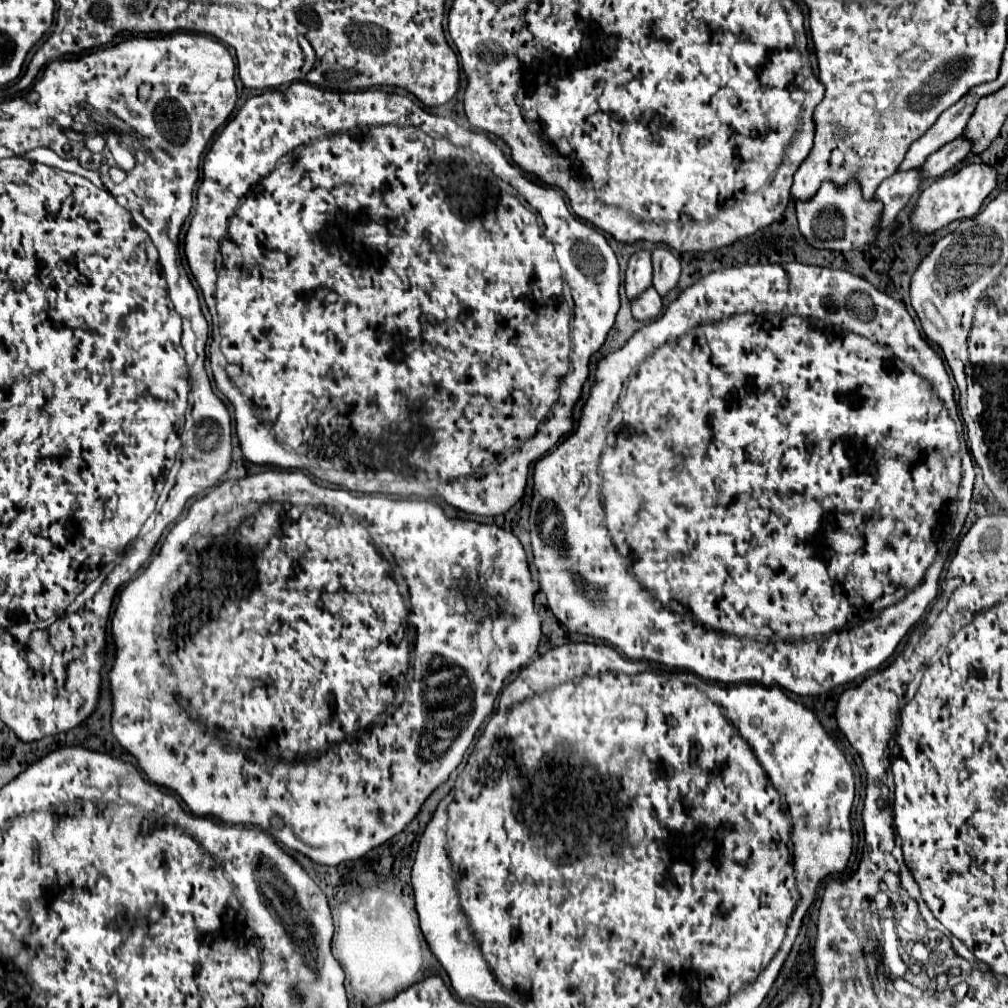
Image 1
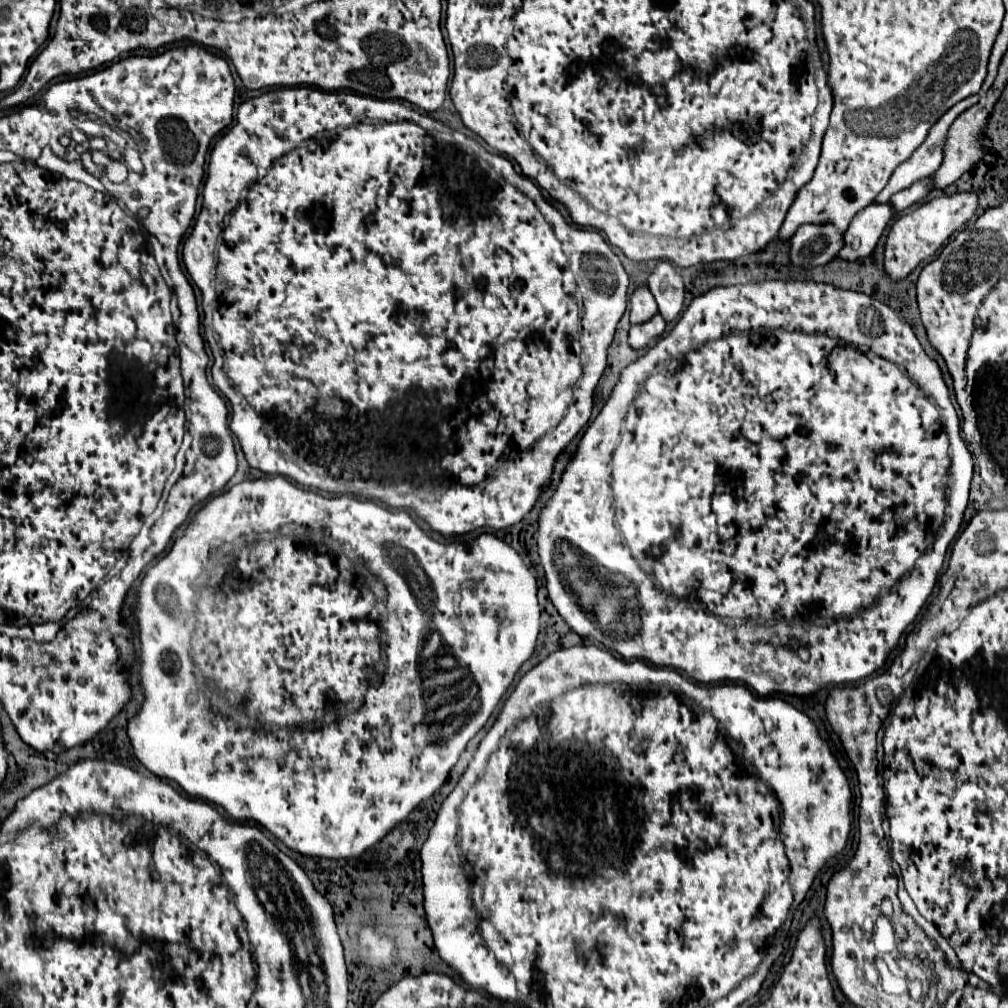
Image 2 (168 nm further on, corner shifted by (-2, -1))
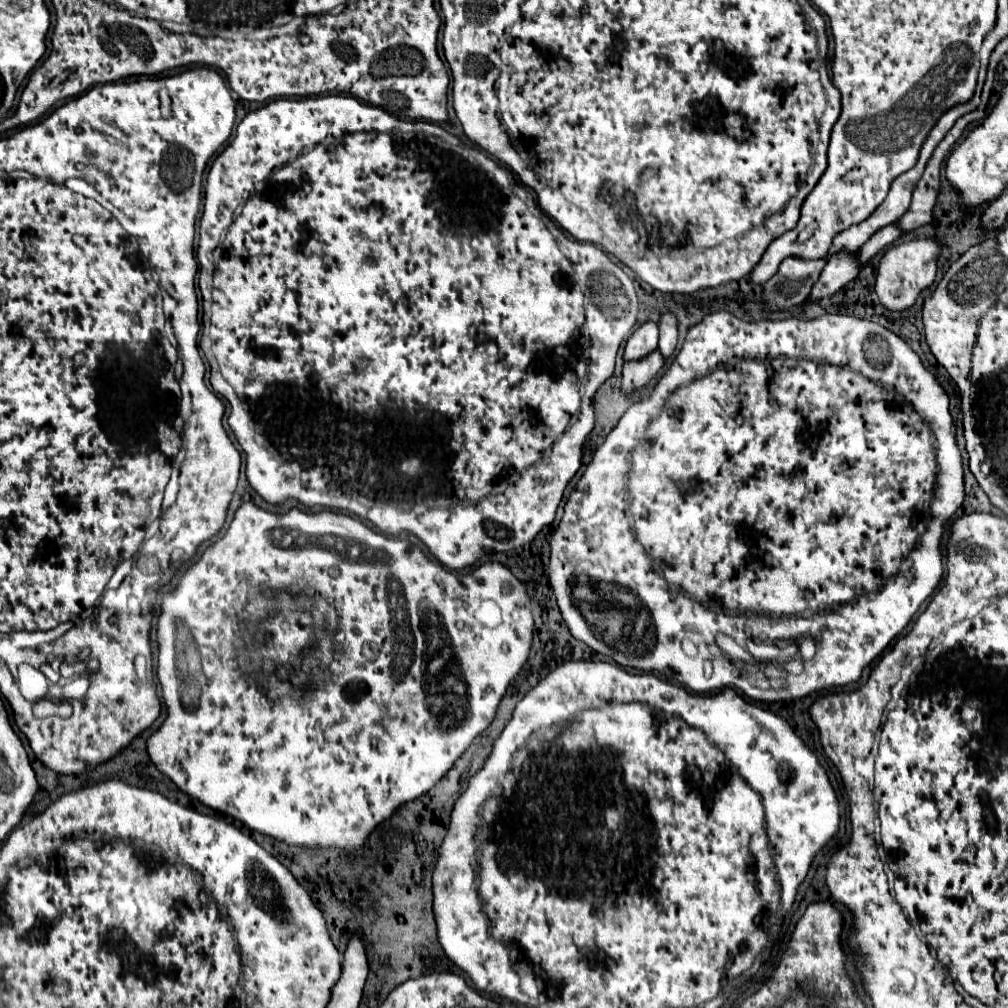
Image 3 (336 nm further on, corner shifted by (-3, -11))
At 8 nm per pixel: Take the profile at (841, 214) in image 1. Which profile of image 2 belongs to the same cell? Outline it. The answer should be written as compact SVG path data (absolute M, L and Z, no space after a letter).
M802 224L792 236L790 260L798 266L822 266L844 246L844 232L834 224Z

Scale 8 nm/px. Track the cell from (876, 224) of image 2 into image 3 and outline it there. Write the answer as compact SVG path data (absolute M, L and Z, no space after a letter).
M841 252L839 256L833 256L825 268L821 270L819 280L813 284L809 300L817 302L823 298L833 296L835 292L839 292L845 284L849 284L851 280L855 280L855 276L859 274L859 262L855 258L855 254L847 254Z

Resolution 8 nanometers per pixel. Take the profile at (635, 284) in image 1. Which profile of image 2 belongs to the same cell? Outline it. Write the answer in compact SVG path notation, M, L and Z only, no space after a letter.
M638 286L630 296L630 322L646 322L656 310L656 300L648 286Z

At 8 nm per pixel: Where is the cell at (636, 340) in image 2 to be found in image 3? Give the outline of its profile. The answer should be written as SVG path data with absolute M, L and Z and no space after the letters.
M655 350L655 354L647 356L647 360L641 360L639 364L625 364L623 380L621 380L623 394L629 396L633 392L639 392L647 384L651 384L651 380L655 380L659 376L663 366L665 366L665 362L659 356L659 350Z

